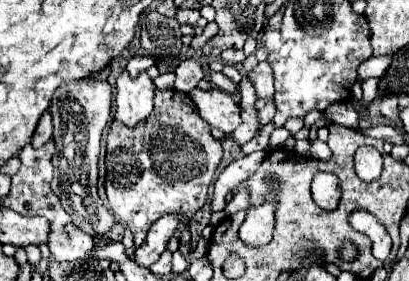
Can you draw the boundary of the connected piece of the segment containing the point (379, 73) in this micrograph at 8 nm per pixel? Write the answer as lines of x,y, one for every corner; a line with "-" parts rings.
393,55
367,59
367,61
361,65
361,69
359,69
359,79
361,79
361,81
365,81
365,79
369,79
369,77
383,79
383,75
387,73
385,69
389,69
389,65
391,65
391,59
393,59

